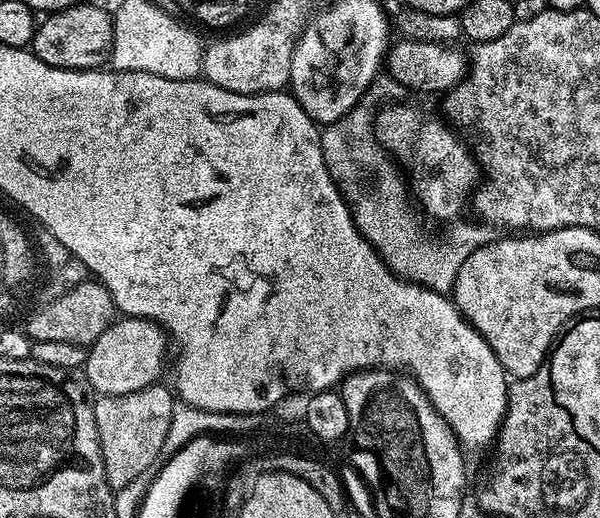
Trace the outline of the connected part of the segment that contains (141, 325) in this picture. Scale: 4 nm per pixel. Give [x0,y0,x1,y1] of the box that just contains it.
[83,317,166,395]

